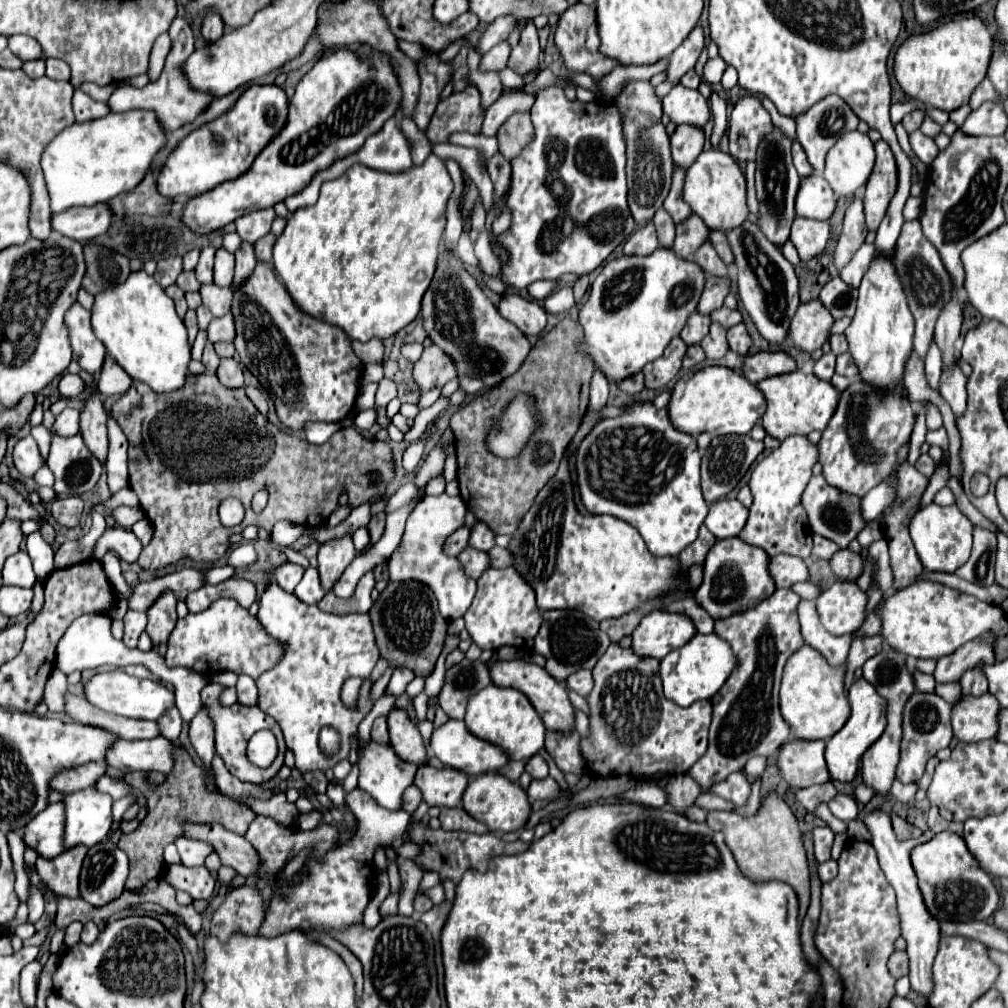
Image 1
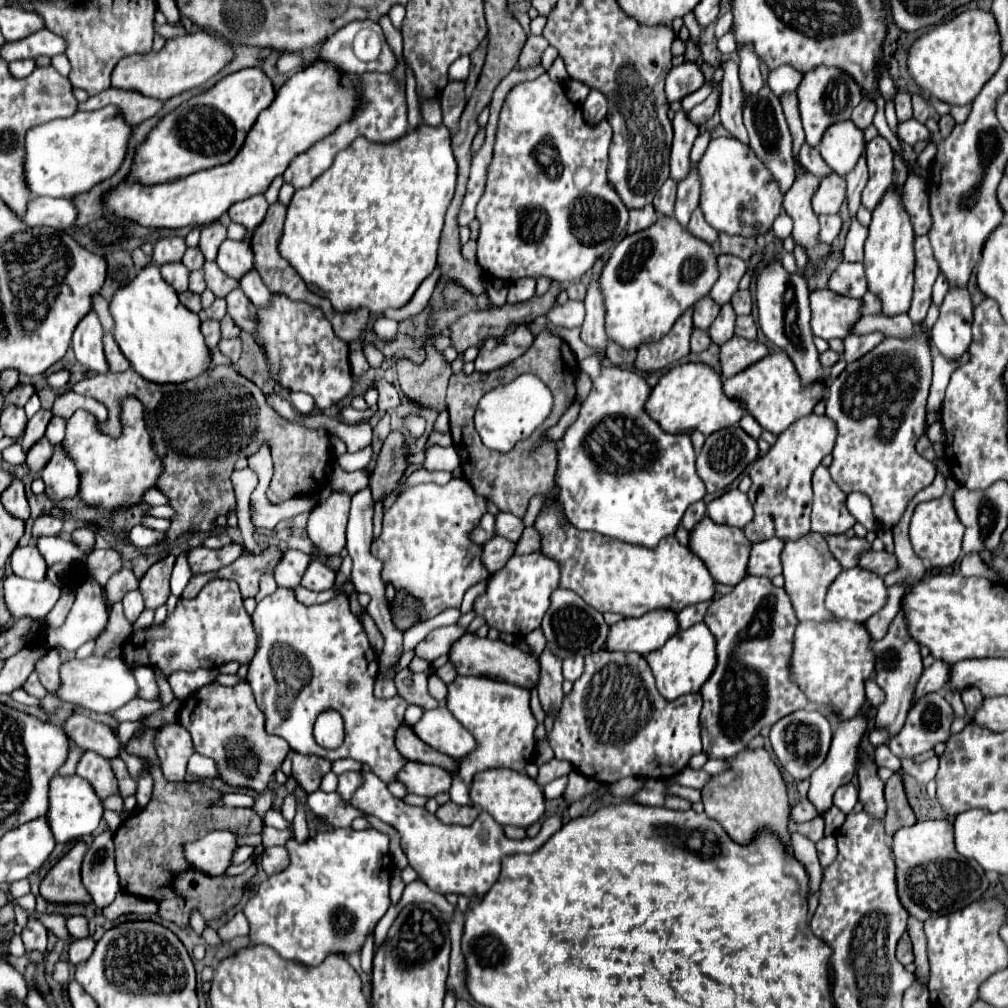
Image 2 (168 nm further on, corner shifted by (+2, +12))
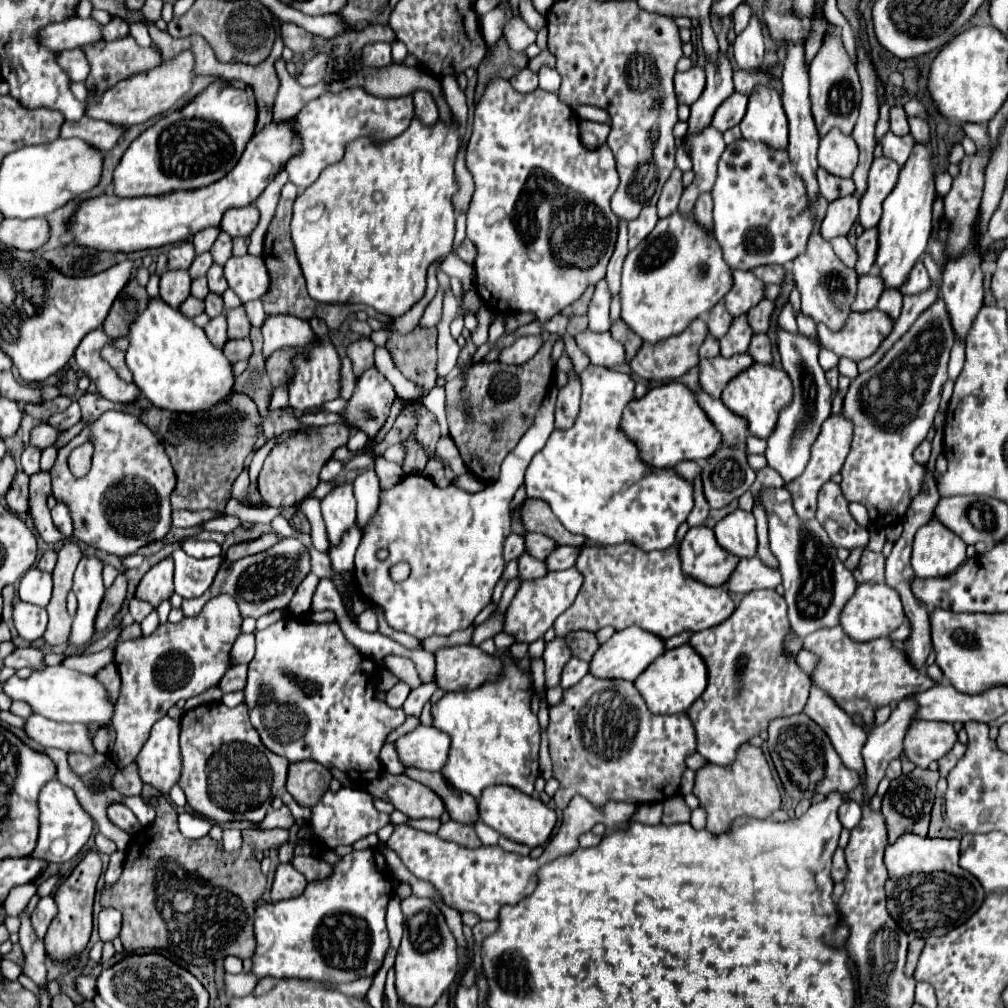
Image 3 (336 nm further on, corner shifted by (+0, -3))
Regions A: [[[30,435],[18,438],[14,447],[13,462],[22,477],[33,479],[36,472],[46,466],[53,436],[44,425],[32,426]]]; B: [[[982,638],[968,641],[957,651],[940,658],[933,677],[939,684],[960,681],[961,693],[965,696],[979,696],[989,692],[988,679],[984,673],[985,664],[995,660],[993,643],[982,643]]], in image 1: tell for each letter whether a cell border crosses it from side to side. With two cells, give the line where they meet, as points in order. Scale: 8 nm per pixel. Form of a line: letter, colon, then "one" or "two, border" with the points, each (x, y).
A: two, border (31, 433), (31, 437), (37, 444), (40, 455), (45, 460)
B: two, border (984, 664), (981, 662), (970, 667), (959, 680)

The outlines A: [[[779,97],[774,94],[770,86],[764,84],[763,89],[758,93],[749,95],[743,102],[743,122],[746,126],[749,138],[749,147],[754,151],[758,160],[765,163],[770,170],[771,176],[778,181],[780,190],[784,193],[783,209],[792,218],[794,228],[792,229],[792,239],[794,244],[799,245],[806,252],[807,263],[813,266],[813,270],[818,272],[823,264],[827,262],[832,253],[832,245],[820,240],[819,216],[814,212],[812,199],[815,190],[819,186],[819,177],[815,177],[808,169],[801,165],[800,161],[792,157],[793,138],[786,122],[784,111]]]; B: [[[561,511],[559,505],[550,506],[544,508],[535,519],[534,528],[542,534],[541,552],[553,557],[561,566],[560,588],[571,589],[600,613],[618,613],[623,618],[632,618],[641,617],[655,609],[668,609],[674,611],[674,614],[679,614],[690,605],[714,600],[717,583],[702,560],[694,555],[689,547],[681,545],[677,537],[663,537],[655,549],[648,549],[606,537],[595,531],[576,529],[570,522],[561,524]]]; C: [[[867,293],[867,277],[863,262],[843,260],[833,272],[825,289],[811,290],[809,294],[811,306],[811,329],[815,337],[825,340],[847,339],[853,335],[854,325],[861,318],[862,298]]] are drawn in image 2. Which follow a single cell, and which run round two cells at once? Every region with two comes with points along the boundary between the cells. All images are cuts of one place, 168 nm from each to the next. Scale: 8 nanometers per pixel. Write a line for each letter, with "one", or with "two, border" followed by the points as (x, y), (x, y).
A: two, border (795, 159), (793, 161), (793, 182), (785, 193)
B: one
C: two, border (827, 288), (829, 287), (842, 295), (861, 299)

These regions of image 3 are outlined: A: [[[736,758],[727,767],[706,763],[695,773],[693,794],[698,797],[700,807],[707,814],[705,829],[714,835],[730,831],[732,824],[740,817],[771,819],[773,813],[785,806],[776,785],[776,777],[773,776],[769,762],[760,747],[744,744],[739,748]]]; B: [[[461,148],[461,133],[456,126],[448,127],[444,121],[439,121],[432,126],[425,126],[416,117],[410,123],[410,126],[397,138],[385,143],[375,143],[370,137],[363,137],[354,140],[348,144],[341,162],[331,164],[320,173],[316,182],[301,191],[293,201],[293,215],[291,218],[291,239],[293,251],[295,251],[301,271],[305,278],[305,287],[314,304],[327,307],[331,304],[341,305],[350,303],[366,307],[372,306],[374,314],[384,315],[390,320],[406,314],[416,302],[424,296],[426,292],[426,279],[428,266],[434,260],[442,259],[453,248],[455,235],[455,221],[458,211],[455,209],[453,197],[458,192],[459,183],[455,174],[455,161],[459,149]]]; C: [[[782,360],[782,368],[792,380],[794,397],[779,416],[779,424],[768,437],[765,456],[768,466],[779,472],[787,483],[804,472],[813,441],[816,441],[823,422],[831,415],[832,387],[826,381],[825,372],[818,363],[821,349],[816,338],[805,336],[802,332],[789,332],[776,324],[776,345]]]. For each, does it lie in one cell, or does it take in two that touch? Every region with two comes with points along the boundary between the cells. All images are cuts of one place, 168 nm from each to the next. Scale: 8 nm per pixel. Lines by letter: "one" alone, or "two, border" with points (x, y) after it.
A: one
B: one
C: one

